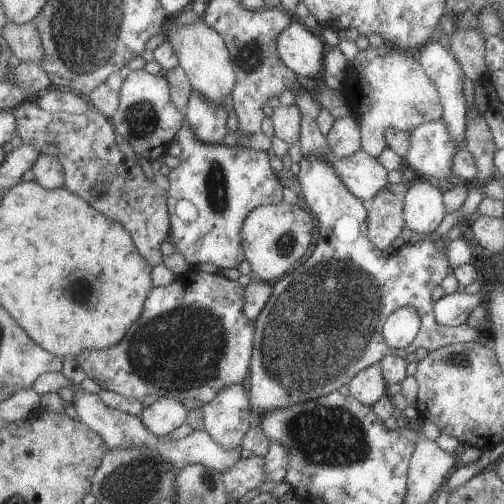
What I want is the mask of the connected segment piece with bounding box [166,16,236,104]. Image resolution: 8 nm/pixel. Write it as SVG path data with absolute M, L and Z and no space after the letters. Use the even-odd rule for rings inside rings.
M201 16L194 23L188 22L187 25L181 25L179 29L174 21L172 28L166 34L168 34L167 41L172 44L178 56L179 65L185 70L193 90L200 92L212 104L222 104L234 90L236 74L232 68L232 60L230 60L226 43L218 31L210 28Z

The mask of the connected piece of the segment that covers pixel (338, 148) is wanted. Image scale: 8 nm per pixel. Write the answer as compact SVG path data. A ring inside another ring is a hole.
M355 116L336 119L333 128L326 135L330 150L338 158L350 158L361 149L361 126Z

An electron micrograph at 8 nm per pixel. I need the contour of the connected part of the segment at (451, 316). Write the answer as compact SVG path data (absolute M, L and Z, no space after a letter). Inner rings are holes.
M483 290L472 295L456 291L435 302L434 316L442 326L457 327L466 323L470 312L482 303L485 303Z

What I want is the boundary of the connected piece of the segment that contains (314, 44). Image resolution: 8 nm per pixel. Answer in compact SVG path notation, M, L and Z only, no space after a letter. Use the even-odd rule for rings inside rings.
M294 19L278 34L277 50L284 64L292 72L320 81L324 70L324 44L303 25Z

